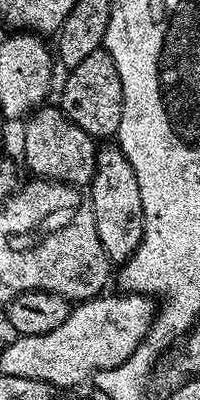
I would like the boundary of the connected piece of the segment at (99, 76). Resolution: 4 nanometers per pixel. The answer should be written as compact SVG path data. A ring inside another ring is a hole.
M104 48L91 52L87 60L72 67L65 78L65 87L61 90L61 106L64 117L83 133L94 140L112 139L117 133L123 112L123 84L111 56Z

